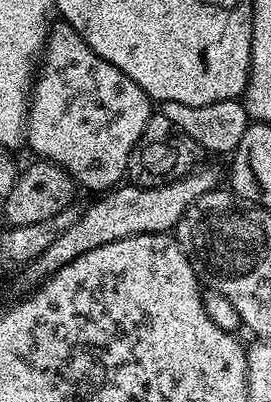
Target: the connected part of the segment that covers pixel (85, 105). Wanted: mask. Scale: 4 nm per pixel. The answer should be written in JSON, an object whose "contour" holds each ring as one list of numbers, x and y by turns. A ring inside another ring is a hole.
{"contour":[[56,22,49,27,48,40,44,44,42,59,39,61,38,71,34,76,34,83,30,93,30,103,28,105,26,144,27,147,30,146,36,151,35,155,37,157,49,160,65,168,81,189,89,188,92,194,103,194,117,187,125,179,128,171,128,156,134,150,138,138,142,138,142,130,146,130,146,122,153,114,154,101,144,93,142,86,138,86,138,82,134,82,130,78,126,78,126,74,122,74,122,70,118,70,118,66,114,66,110,62,103,60,98,54,94,54,94,50,90,50,87,42,69,24]]}

